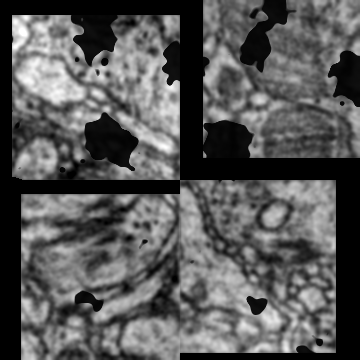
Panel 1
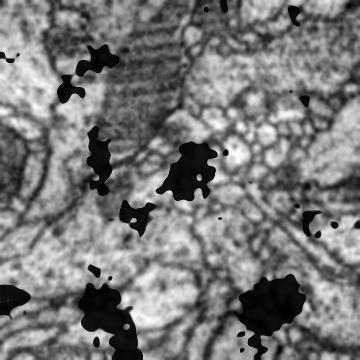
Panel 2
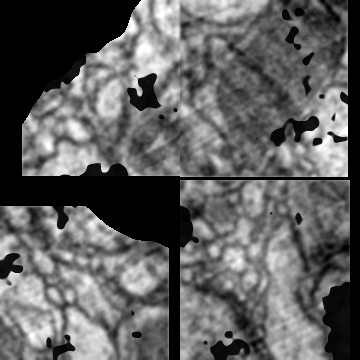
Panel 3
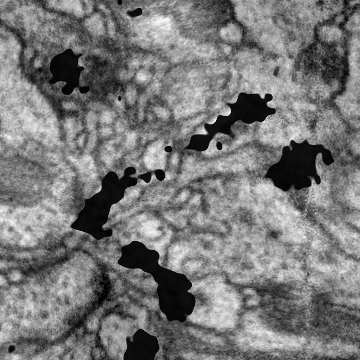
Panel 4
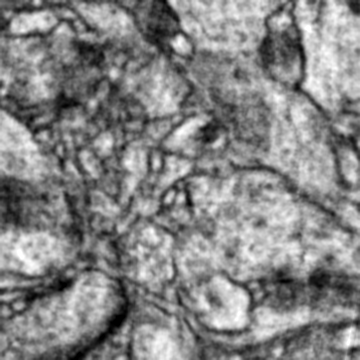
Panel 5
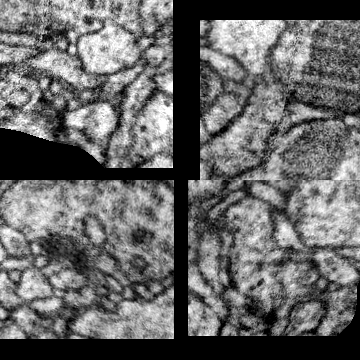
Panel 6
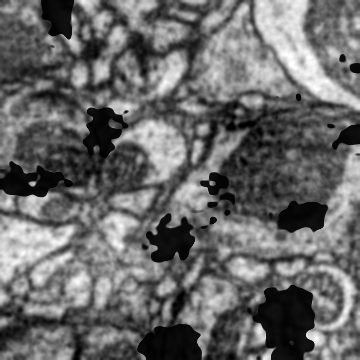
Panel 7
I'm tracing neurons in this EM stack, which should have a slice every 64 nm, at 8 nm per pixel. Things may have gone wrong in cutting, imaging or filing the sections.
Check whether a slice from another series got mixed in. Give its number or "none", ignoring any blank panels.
7

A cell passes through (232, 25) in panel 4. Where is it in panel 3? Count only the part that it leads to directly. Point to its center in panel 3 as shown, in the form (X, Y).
(284, 157)

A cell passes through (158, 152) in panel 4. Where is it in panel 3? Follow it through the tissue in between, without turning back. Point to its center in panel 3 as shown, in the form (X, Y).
(235, 256)

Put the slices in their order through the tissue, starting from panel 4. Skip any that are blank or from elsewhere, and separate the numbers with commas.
4, 5, 2, 6, 1, 3

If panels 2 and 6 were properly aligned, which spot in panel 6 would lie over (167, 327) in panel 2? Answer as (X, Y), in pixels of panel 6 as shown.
(105, 75)

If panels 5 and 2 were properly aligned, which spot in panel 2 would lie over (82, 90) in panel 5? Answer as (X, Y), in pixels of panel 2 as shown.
(281, 78)

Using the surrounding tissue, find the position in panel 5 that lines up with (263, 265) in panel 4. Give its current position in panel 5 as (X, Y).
(257, 255)

